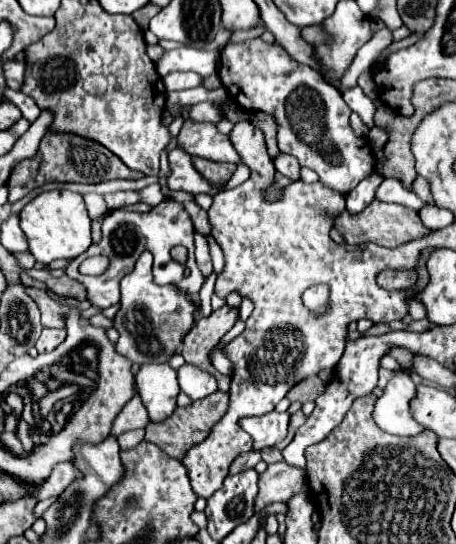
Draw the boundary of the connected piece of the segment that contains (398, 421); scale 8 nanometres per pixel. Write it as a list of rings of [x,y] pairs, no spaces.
[[[407,368],[393,372],[391,380],[383,388],[383,396],[377,398],[373,418],[379,428],[385,428],[389,434],[413,436],[423,432],[423,426],[417,424],[409,412],[409,400],[415,396],[415,382]]]

